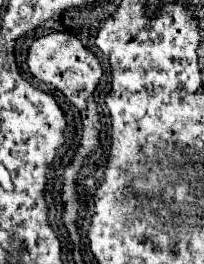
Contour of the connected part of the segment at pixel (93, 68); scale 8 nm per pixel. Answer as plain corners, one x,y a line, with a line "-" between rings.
48,33
44,37
38,37
28,47
28,67
30,73
44,81
54,85
58,91
66,95
66,99
80,111
80,125
82,125
82,137
76,149
76,167
84,165
86,155
98,147
98,133
102,129
98,107
94,103
94,89
102,77
102,67
94,53
90,53
74,35
68,33

